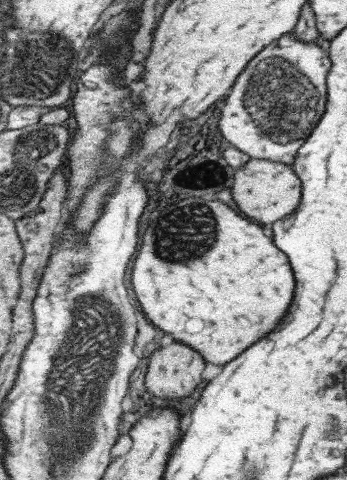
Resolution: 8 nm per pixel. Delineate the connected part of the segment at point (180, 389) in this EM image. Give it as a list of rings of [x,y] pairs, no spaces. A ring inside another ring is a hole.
[[[174,341],[170,346],[158,348],[150,356],[150,364],[145,375],[146,391],[162,400],[182,400],[192,397],[204,384],[202,372],[205,367],[206,364],[198,352],[188,348],[186,344]]]

